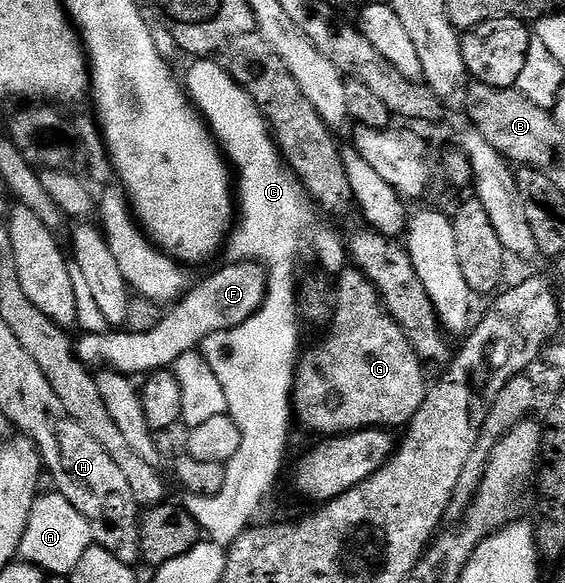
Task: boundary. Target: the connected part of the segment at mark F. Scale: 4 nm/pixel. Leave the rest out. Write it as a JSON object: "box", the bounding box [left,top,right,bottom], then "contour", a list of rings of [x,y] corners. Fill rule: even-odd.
{"box":[75,261,268,377],"contour":[[[240,261],[228,263],[228,266],[222,268],[220,271],[212,274],[210,277],[206,278],[204,281],[200,282],[196,287],[189,288],[184,296],[178,301],[171,309],[173,309],[169,314],[168,312],[161,318],[157,327],[154,330],[148,332],[134,333],[131,331],[109,331],[107,333],[84,333],[81,336],[81,341],[77,340],[75,342],[76,347],[76,357],[83,365],[89,367],[107,367],[109,369],[115,369],[117,373],[123,373],[125,376],[139,377],[138,375],[144,373],[143,375],[150,375],[160,369],[167,369],[175,366],[178,358],[181,358],[185,353],[195,352],[210,335],[216,333],[221,333],[224,330],[232,330],[234,327],[241,326],[242,323],[248,321],[252,318],[254,314],[259,311],[262,303],[265,301],[265,295],[268,293],[268,277],[262,265],[259,262],[254,261]]]}

